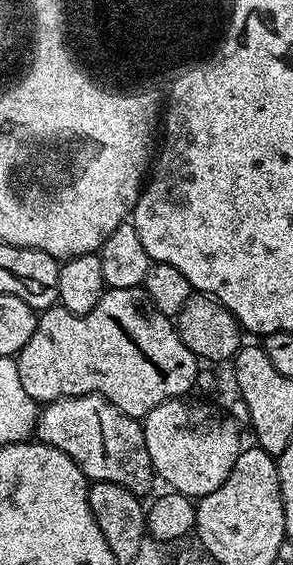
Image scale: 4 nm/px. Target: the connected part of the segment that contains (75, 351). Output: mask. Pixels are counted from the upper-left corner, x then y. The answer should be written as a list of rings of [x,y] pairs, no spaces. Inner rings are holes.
[[[142,287],[104,290],[101,301],[97,301],[97,305],[93,305],[93,309],[84,315],[69,313],[62,305],[46,308],[36,318],[33,337],[25,341],[17,358],[21,386],[36,403],[46,405],[58,399],[101,395],[118,411],[138,420],[157,409],[157,405],[166,399],[186,396],[187,390],[196,386],[201,374],[200,360],[185,349],[185,341],[181,341],[172,316],[158,311]]]

